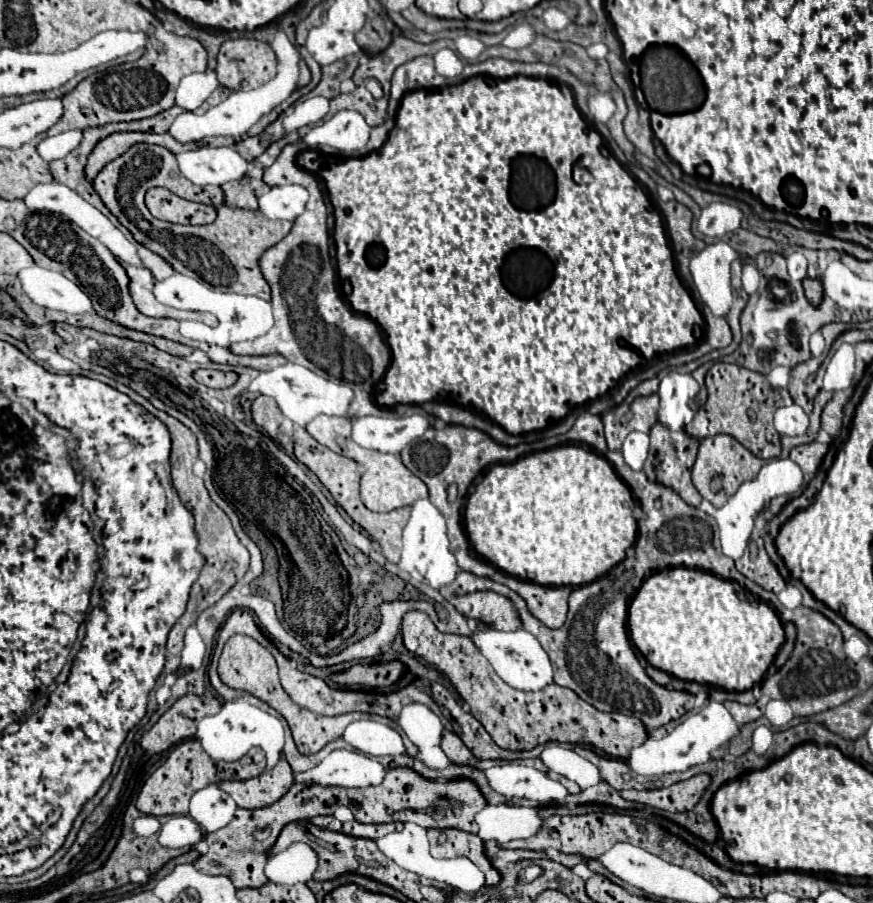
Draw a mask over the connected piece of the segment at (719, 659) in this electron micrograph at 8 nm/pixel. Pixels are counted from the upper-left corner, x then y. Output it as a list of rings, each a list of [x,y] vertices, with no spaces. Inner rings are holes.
[[[666,568],[662,572],[652,574],[636,592],[634,600],[630,602],[628,608],[628,628],[630,628],[630,640],[632,644],[640,650],[640,654],[648,660],[648,664],[652,664],[654,668],[680,678],[680,680],[688,680],[688,682],[698,682],[698,684],[706,684],[706,686],[714,686],[714,688],[722,688],[726,692],[744,692],[750,690],[756,682],[762,680],[762,676],[766,674],[768,666],[774,662],[780,646],[784,644],[784,628],[780,618],[776,616],[776,612],[762,600],[758,600],[756,596],[752,596],[750,592],[746,592],[744,588],[740,588],[736,582],[732,580],[720,580],[718,576],[712,576],[710,572],[702,572],[702,570],[692,570],[692,568]]]

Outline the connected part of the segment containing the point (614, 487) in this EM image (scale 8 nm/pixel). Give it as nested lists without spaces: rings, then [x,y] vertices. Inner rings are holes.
[[[566,444],[566,446],[556,446],[550,448],[546,452],[536,452],[536,454],[528,454],[524,458],[518,458],[516,462],[510,464],[496,464],[492,466],[480,480],[480,484],[476,484],[472,488],[472,494],[466,500],[466,510],[464,510],[464,528],[468,534],[470,544],[474,546],[474,550],[490,564],[494,564],[496,568],[500,568],[502,572],[526,580],[526,582],[534,582],[540,586],[582,586],[582,584],[590,584],[594,580],[598,580],[600,576],[604,576],[612,566],[616,566],[618,562],[624,560],[626,550],[636,542],[636,532],[638,532],[638,524],[632,516],[632,508],[634,508],[634,500],[632,494],[628,490],[628,486],[616,476],[616,472],[612,470],[612,466],[608,464],[608,460],[604,460],[604,456],[594,454],[590,450],[584,450],[582,446],[576,444]]]

